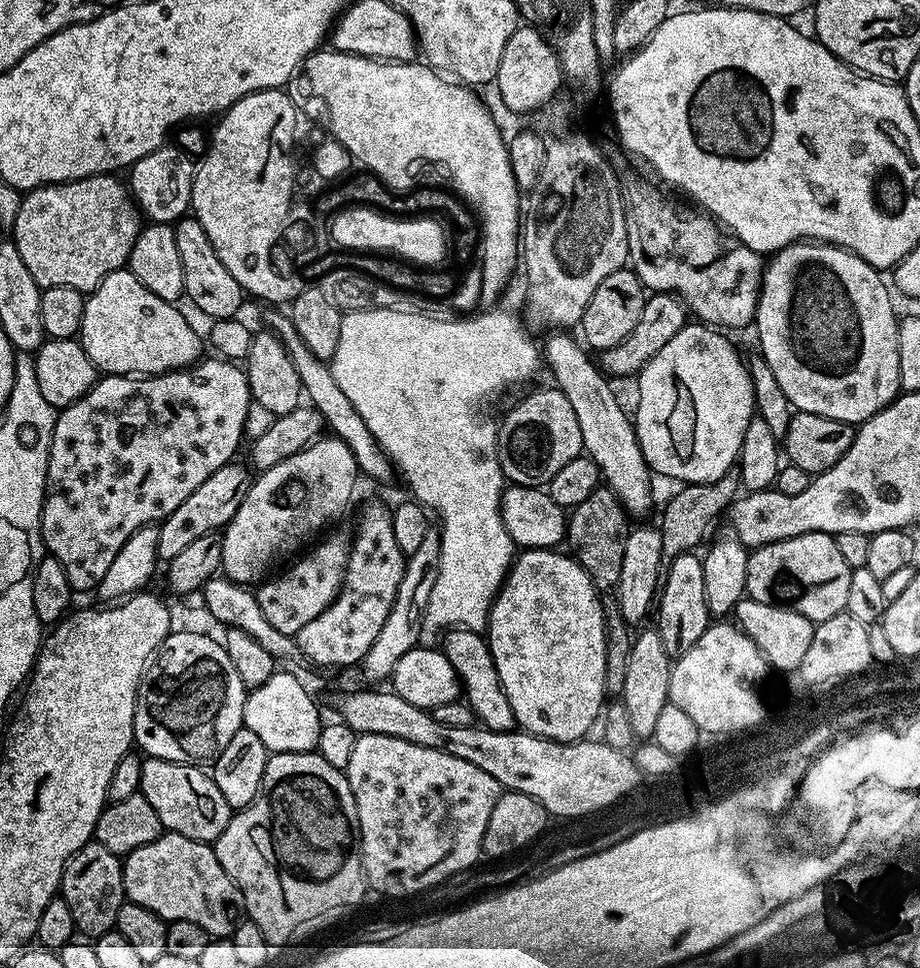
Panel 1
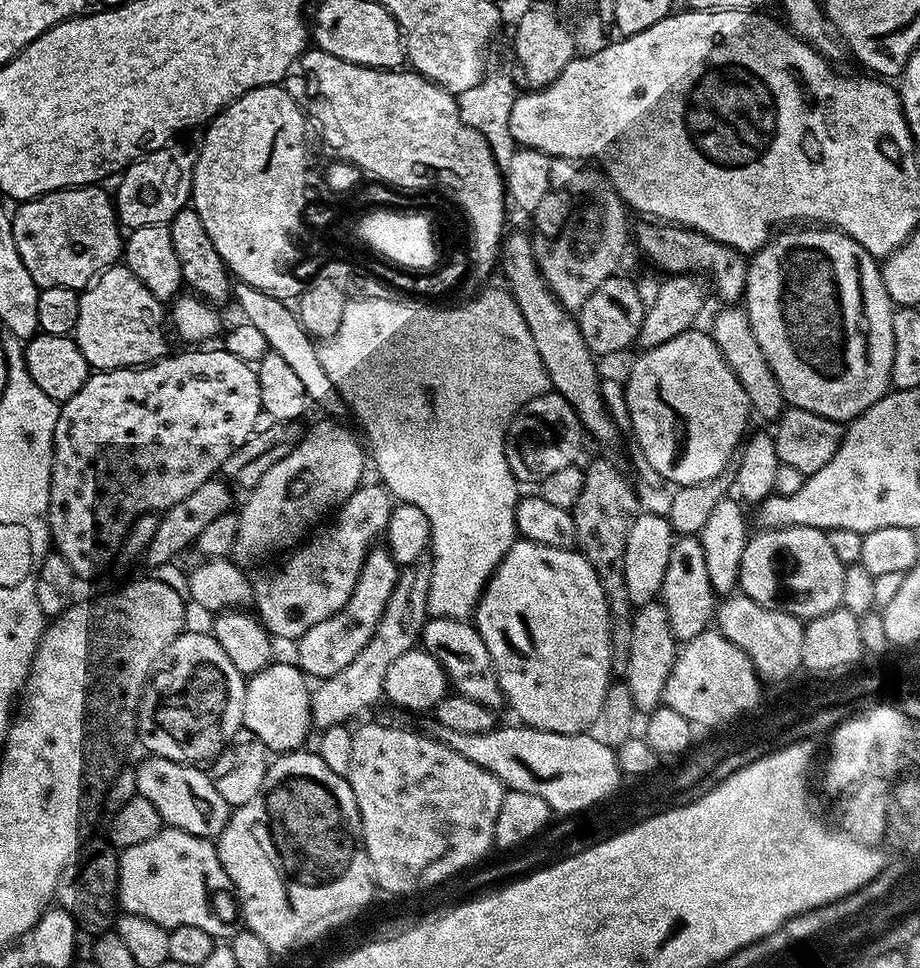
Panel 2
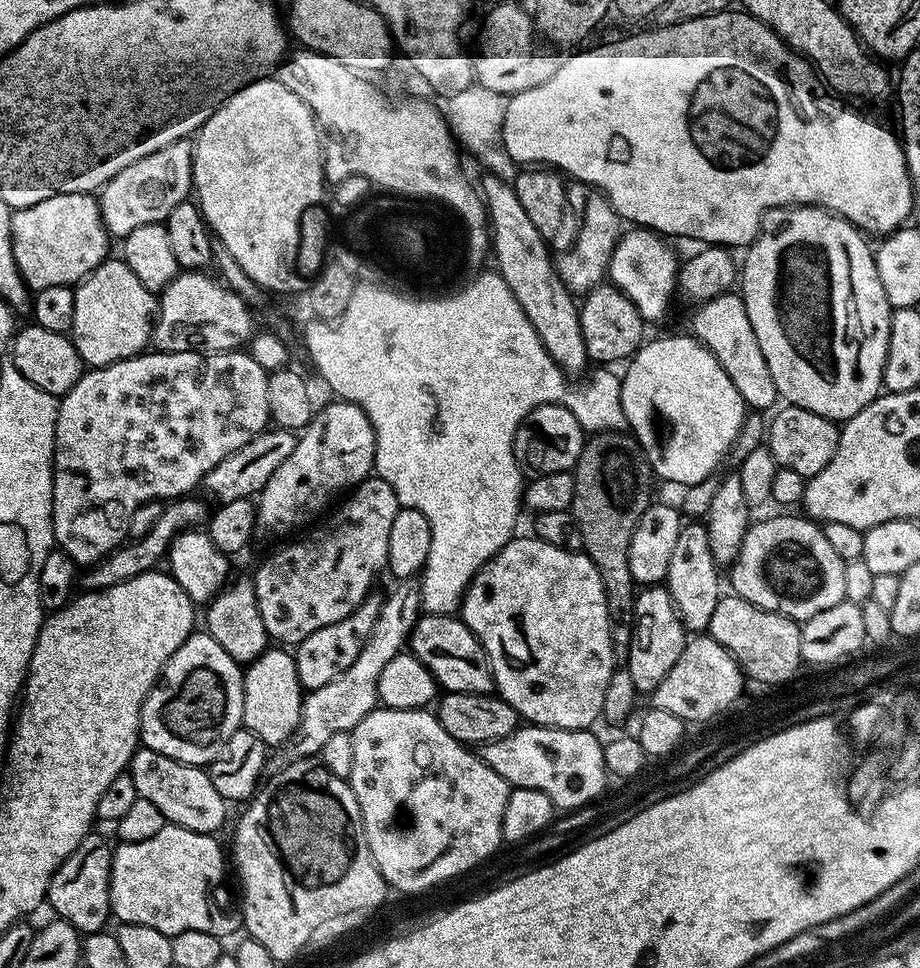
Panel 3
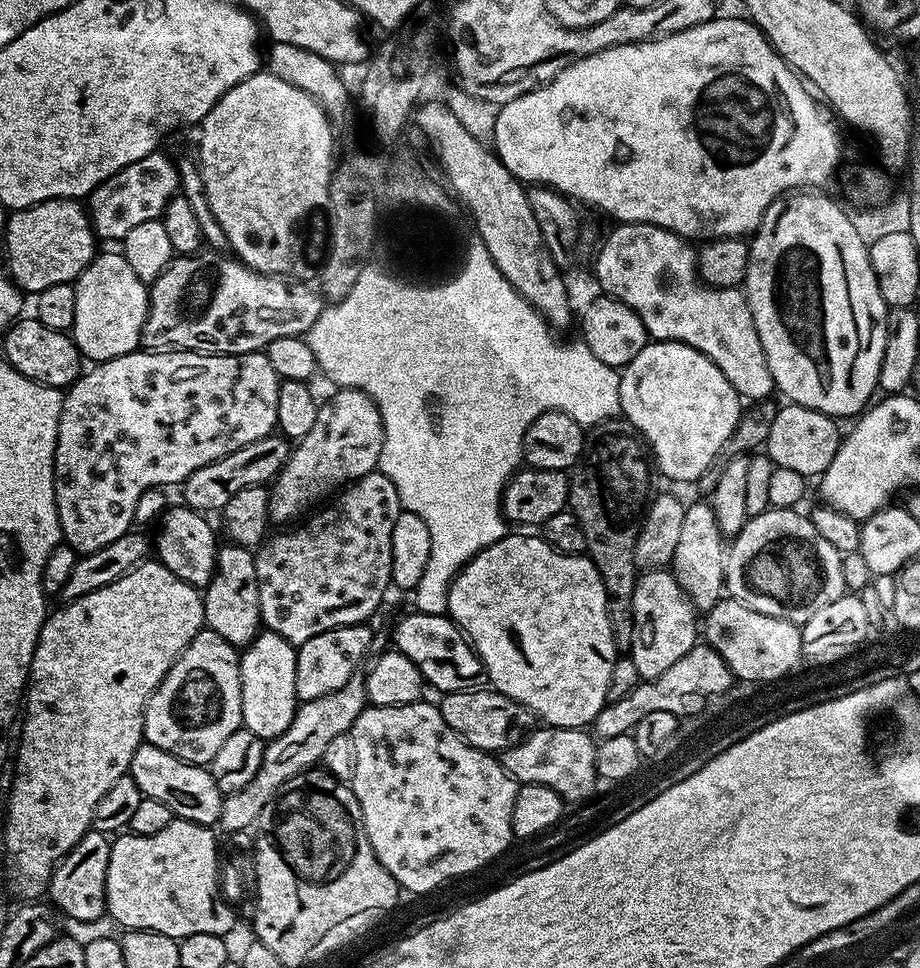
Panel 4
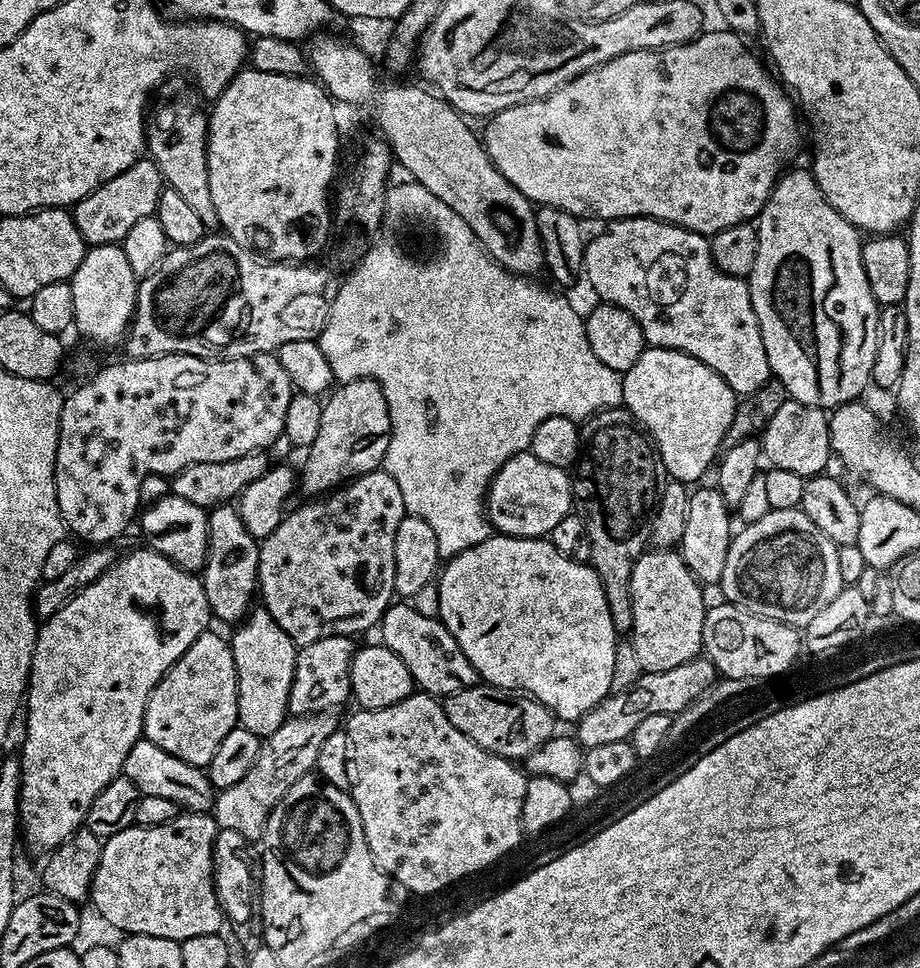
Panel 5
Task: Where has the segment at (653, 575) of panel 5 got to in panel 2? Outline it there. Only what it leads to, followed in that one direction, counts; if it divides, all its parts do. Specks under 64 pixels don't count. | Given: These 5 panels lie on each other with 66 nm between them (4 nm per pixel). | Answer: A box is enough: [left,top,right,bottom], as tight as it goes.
[626,602,678,714]

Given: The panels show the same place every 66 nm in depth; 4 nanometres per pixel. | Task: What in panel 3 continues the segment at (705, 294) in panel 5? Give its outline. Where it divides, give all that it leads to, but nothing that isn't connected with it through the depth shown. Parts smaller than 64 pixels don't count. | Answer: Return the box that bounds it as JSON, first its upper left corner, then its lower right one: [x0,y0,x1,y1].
[607,226,778,410]

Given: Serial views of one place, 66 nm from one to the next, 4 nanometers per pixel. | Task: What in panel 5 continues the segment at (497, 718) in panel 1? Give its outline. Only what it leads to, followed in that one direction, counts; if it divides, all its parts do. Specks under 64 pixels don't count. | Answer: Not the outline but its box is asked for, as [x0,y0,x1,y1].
[379,602,481,698]

